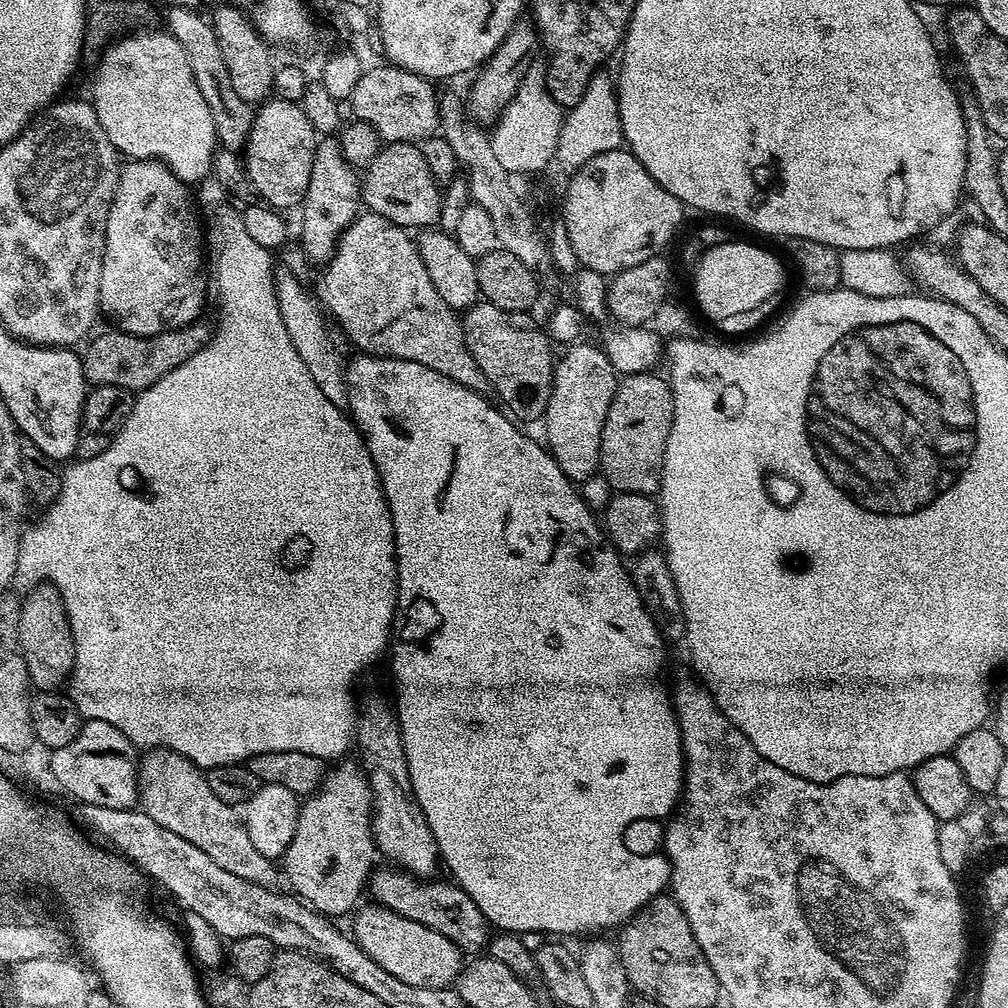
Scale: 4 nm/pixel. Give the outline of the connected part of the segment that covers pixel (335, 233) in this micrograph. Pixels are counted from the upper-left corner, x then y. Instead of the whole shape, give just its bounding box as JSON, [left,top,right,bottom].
[300,137,362,261]

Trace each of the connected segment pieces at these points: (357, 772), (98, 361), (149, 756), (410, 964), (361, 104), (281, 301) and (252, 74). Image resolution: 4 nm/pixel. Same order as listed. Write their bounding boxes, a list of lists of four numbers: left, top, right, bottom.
[[282,763,378,918],[81,322,210,394],[138,748,277,888],[350,903,462,988],[350,62,440,144],[275,270,348,410],[210,2,277,106]]

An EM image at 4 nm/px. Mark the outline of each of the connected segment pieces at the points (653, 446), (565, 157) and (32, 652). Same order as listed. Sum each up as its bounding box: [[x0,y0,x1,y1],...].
[[599,371,674,496],[555,70,624,173],[18,583,74,692]]

